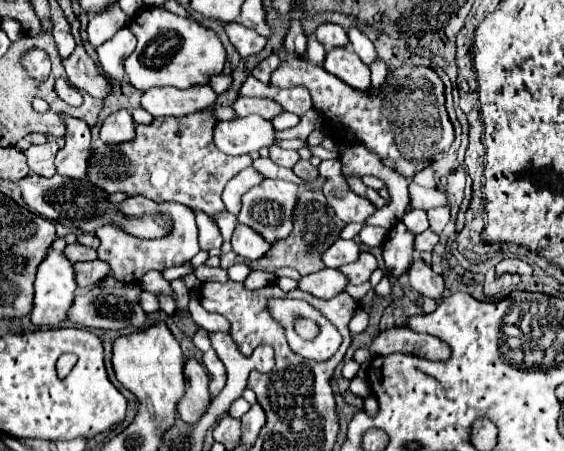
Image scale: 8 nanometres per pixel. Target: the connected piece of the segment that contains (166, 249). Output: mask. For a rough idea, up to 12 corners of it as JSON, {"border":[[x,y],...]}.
{"border":[[132,196],[134,216],[166,212],[174,230],[140,240],[114,224],[96,230],[98,258],[116,280],[182,266],[200,252],[192,208]]}

